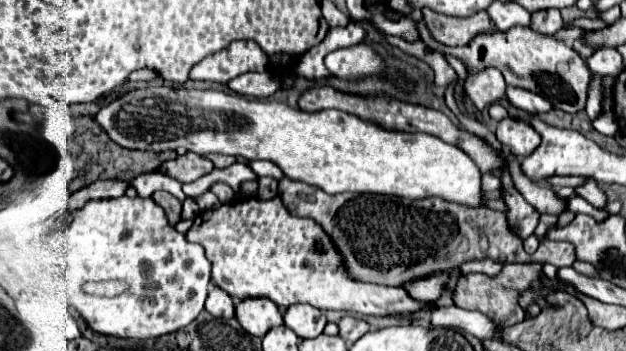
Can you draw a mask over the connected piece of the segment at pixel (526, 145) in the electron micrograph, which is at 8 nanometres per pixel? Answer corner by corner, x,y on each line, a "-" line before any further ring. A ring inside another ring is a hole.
514,118
498,122
496,138
500,144
508,146
514,156
528,156
540,144
540,134
530,124

